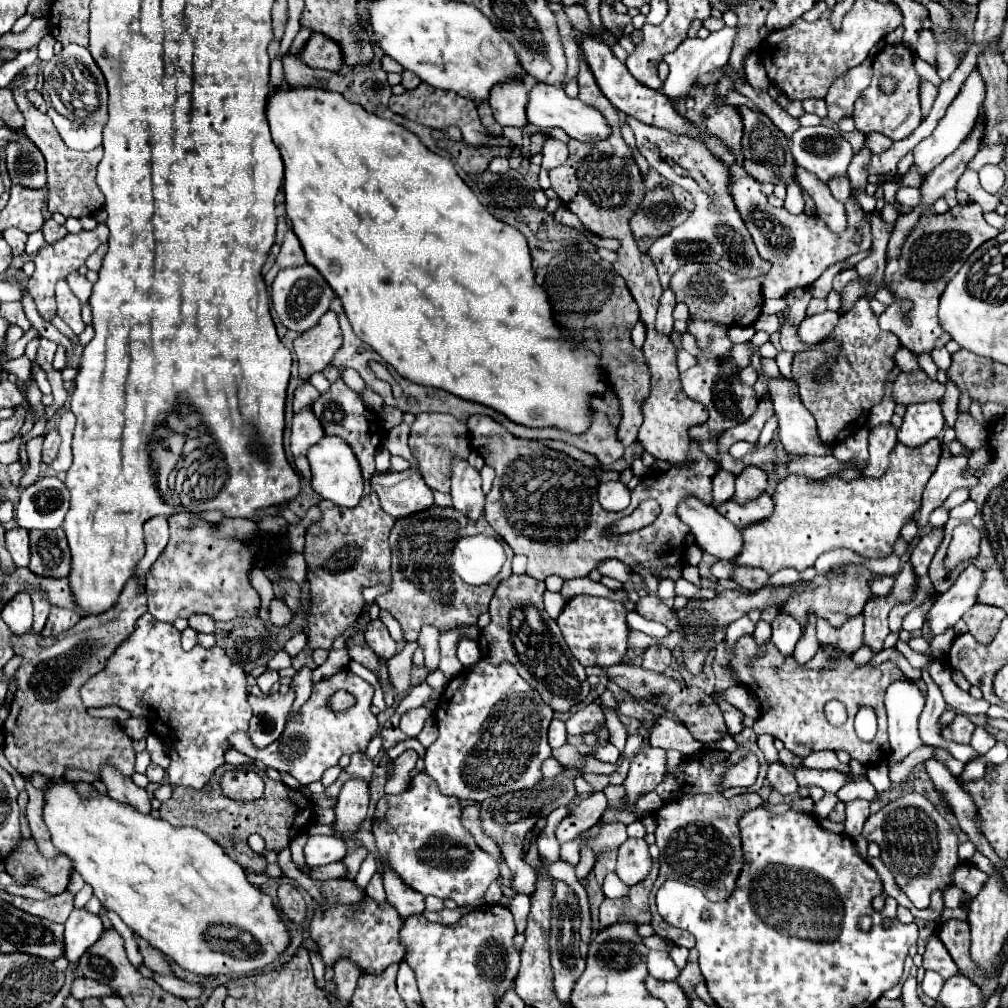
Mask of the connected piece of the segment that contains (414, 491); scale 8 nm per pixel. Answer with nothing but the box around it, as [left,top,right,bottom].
[370,469,434,517]

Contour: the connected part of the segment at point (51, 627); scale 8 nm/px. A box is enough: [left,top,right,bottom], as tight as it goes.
[40,607,80,637]

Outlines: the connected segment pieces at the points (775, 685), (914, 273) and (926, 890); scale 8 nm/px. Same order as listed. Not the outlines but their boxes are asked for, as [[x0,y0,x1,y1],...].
[[726,635,904,765],[878,203,998,353],[862,791,958,909]]

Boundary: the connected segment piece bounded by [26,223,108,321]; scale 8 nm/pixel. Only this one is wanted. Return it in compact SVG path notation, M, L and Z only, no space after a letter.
M98 223L98 227L94 231L80 231L78 235L68 233L64 239L52 243L52 245L44 245L38 251L38 255L34 259L36 271L28 279L26 287L28 287L30 295L34 297L34 301L38 305L38 313L42 315L44 321L52 321L52 317L56 315L56 299L54 299L54 287L56 287L56 283L60 279L66 279L70 273L78 271L86 263L88 255L92 255L106 241L108 241L108 227L106 227L106 223Z

